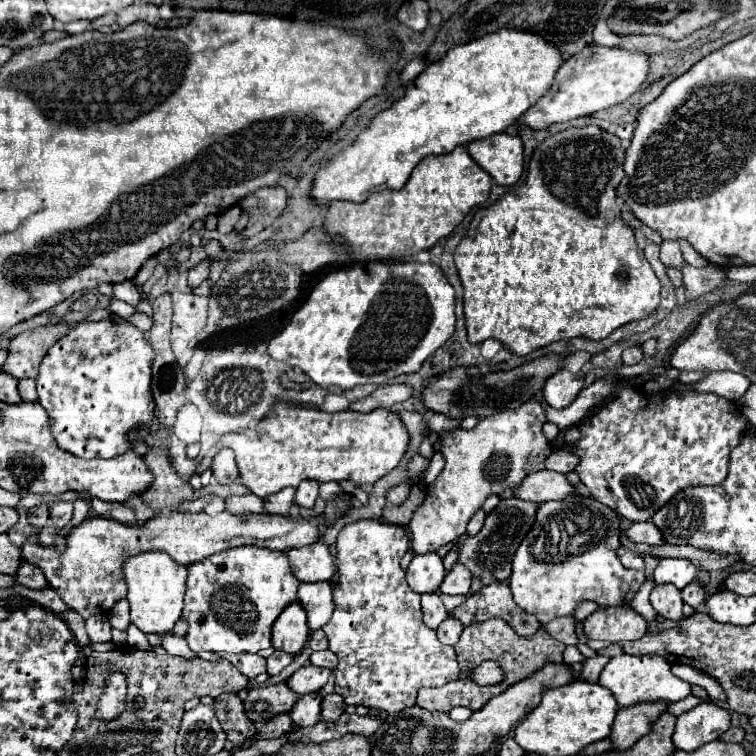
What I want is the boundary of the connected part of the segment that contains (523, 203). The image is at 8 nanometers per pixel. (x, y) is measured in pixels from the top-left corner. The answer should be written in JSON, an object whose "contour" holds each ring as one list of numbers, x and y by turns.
{"contour":[[598,126,568,128,564,132,558,132,556,136,552,136,550,140,542,142,536,148,536,152,530,160,528,176,520,186,516,186,512,192,508,192,506,196,502,196,500,200,490,204,486,210,476,212,468,236,462,238,462,242,458,244,456,252,454,252,458,276,464,286,464,318,466,318,466,330,468,330,470,344,482,344,484,340,494,338,494,340,502,342,512,354,528,356,532,350,544,348,558,340,568,340,568,338,576,338,576,336,590,338,590,340,608,338,616,328,620,328,628,322,642,320,656,312,656,308,660,306,660,282,654,276,650,264,646,264,644,254,638,250,632,228,628,228,620,220,620,206,616,202,616,186,622,180,622,172,624,172,624,168,622,168,624,152,626,150,620,144,620,140,614,134,600,130]]}

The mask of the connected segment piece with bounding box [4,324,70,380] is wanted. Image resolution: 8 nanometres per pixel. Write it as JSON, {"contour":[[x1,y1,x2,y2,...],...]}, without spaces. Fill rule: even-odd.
{"contour":[[50,324,16,336,14,340,10,340,10,354,4,364,4,372,14,376,16,380,36,378,38,366,50,346,64,338,68,332,68,324]]}

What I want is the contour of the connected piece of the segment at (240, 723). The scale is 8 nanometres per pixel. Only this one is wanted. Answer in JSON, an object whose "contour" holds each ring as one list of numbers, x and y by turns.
{"contour":[[238,694,218,696,214,702,214,708,218,712,218,720,220,720,224,732,228,734,228,740,232,742,232,746,240,748,246,740,250,740,252,736,258,734,252,720,244,714]]}

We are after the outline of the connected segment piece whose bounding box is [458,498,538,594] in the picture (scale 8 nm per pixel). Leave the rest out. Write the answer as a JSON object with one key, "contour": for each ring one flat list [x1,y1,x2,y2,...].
{"contour":[[502,498,498,508,486,516,484,528,476,536,466,536,464,540,458,542,462,546,458,562,468,564,470,572,472,572,470,594,480,592,480,588,484,588,490,582,510,578,512,556,516,554,516,548,520,546,524,536,530,532,532,524,536,520,536,510,538,510,538,504,534,504,534,502,526,502,520,498]]}

